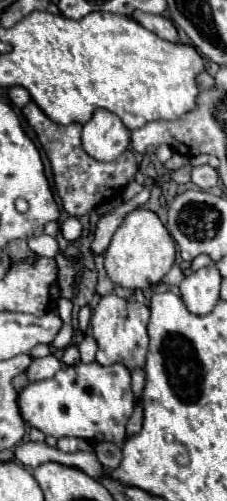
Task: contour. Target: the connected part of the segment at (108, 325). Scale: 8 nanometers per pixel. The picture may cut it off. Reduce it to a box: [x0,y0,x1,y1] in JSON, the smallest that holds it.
[91,294,149,370]

